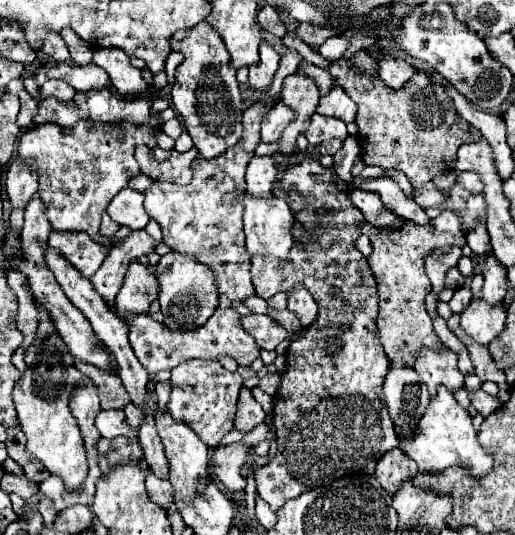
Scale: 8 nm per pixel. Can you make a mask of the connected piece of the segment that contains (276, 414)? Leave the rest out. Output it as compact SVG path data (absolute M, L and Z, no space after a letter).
M304 160L300 164L294 164L294 166L288 166L286 168L286 176L282 176L282 190L284 192L290 192L290 190L296 190L300 192L304 198L306 198L306 206L304 210L294 218L294 228L292 228L292 234L294 234L294 248L290 250L290 260L274 260L274 256L254 256L252 260L252 278L254 278L254 288L256 288L256 294L264 300L268 300L278 292L292 291L296 284L300 284L312 294L312 298L316 300L318 304L318 320L302 334L302 338L294 340L286 352L286 374L282 376L282 384L274 396L274 410L272 410L272 424L276 428L276 454L270 458L268 464L256 468L254 472L254 478L256 478L256 488L258 488L258 496L270 504L270 508L276 512L278 508L284 506L284 502L292 500L292 498L298 498L302 492L306 490L312 490L312 488L318 488L334 478L340 478L340 474L344 472L366 472L366 474L372 474L378 460L384 456L384 452L392 450L398 446L398 436L394 432L394 424L388 416L388 410L386 406L382 404L382 384L384 384L384 378L386 378L386 372L388 372L388 360L386 360L386 354L380 346L380 340L378 340L378 334L376 334L376 316L378 316L378 288L376 288L376 280L374 280L374 272L370 272L370 266L368 266L368 260L360 254L360 250L356 248L356 238L360 236L360 226L356 222L364 222L362 220L362 214L358 208L354 208L350 204L350 198L348 198L348 190L342 190L338 188L338 174L334 168L324 168L318 160Z

